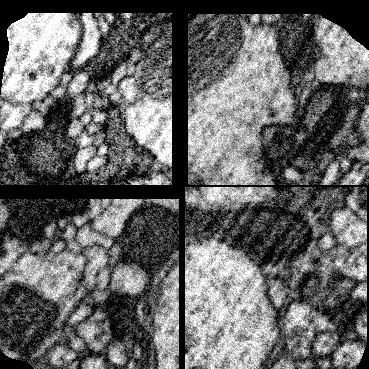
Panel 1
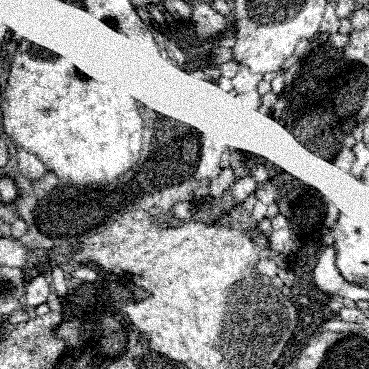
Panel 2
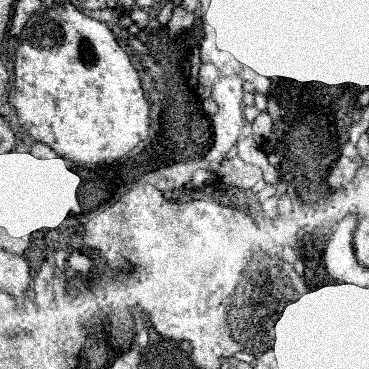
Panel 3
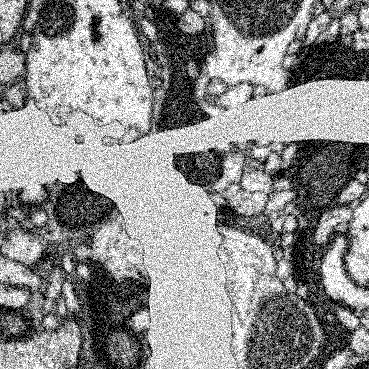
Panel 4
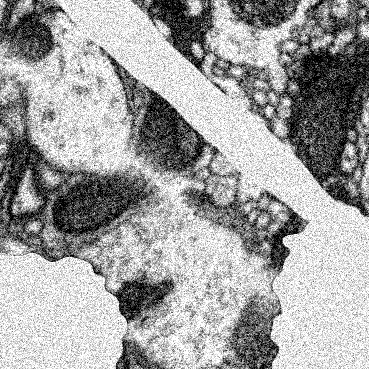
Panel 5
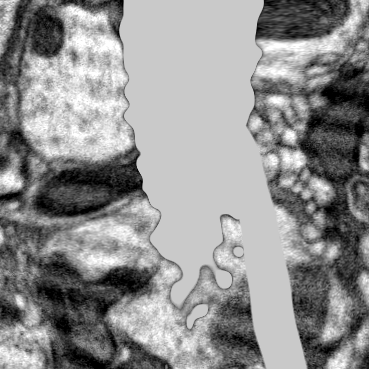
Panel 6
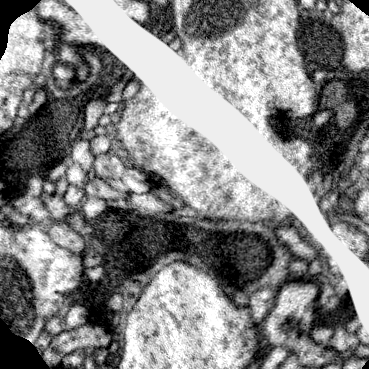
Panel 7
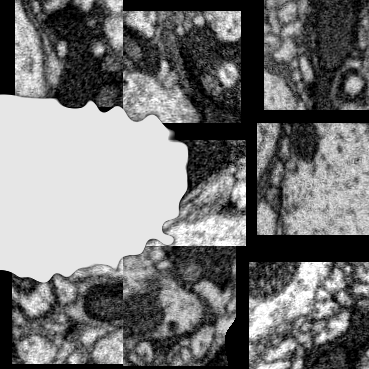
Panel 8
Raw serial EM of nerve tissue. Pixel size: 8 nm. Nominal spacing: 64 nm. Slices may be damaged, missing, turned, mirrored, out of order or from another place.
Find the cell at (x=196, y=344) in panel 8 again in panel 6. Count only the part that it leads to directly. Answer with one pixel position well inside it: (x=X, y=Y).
(x=368, y=330)

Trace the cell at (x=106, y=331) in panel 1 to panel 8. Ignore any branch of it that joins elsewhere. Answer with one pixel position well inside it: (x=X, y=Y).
(x=84, y=0)

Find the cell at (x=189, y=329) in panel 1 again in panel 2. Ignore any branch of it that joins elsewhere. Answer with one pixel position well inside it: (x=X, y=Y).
(x=68, y=100)

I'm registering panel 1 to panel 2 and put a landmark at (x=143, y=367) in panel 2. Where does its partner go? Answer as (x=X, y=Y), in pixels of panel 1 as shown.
(x=309, y=66)

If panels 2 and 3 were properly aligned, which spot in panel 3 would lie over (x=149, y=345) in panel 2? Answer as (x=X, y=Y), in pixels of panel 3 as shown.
(x=153, y=331)

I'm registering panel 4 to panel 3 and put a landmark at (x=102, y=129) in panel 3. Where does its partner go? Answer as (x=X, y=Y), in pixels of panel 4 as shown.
(x=106, y=116)

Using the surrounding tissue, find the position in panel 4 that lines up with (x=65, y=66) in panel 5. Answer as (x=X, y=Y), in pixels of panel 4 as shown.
(x=86, y=39)

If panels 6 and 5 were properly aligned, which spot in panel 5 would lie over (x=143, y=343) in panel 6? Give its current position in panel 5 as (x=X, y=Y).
(x=158, y=361)

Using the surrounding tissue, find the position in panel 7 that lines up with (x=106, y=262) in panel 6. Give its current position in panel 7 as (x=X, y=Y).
(x=287, y=150)

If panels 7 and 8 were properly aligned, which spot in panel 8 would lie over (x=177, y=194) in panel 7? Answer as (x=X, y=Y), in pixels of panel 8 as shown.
(x=206, y=214)

